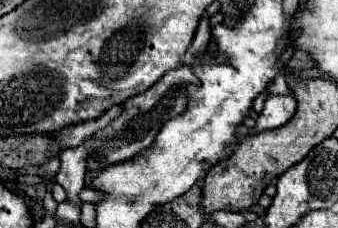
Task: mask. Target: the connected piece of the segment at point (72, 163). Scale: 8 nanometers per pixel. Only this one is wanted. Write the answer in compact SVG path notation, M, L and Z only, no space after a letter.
M83 145L75 149L65 149L59 153L61 159L61 169L55 175L55 181L67 191L67 199L73 203L81 203L79 191L85 187L85 173L87 173L87 149Z

